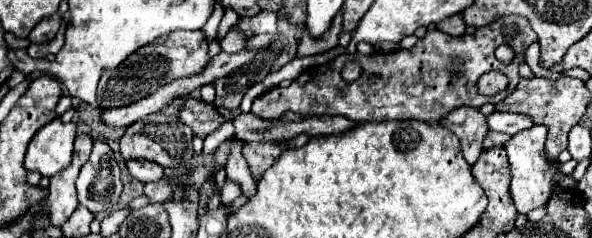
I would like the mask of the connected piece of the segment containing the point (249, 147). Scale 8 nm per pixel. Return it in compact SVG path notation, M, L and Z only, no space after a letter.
M278 140L278 142L246 142L242 146L242 156L248 162L250 174L254 180L260 180L262 172L268 170L274 160L288 148L286 140Z

